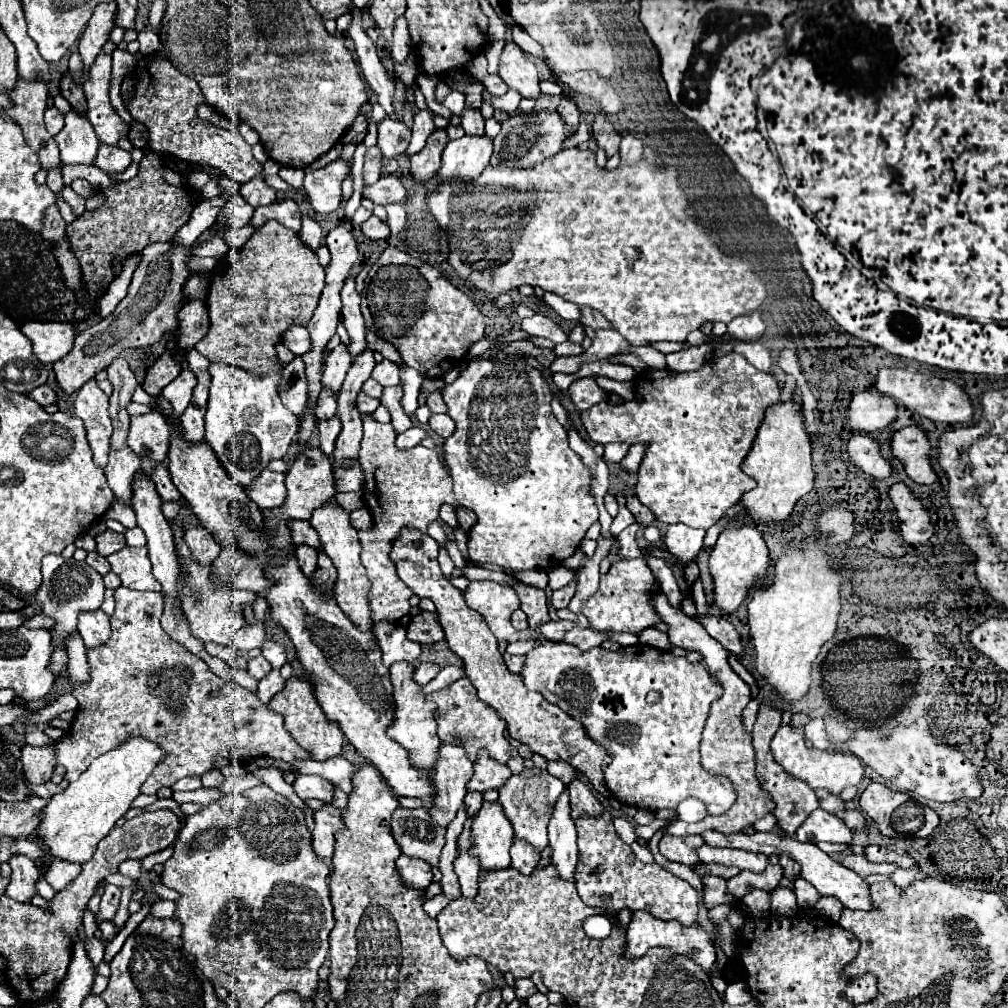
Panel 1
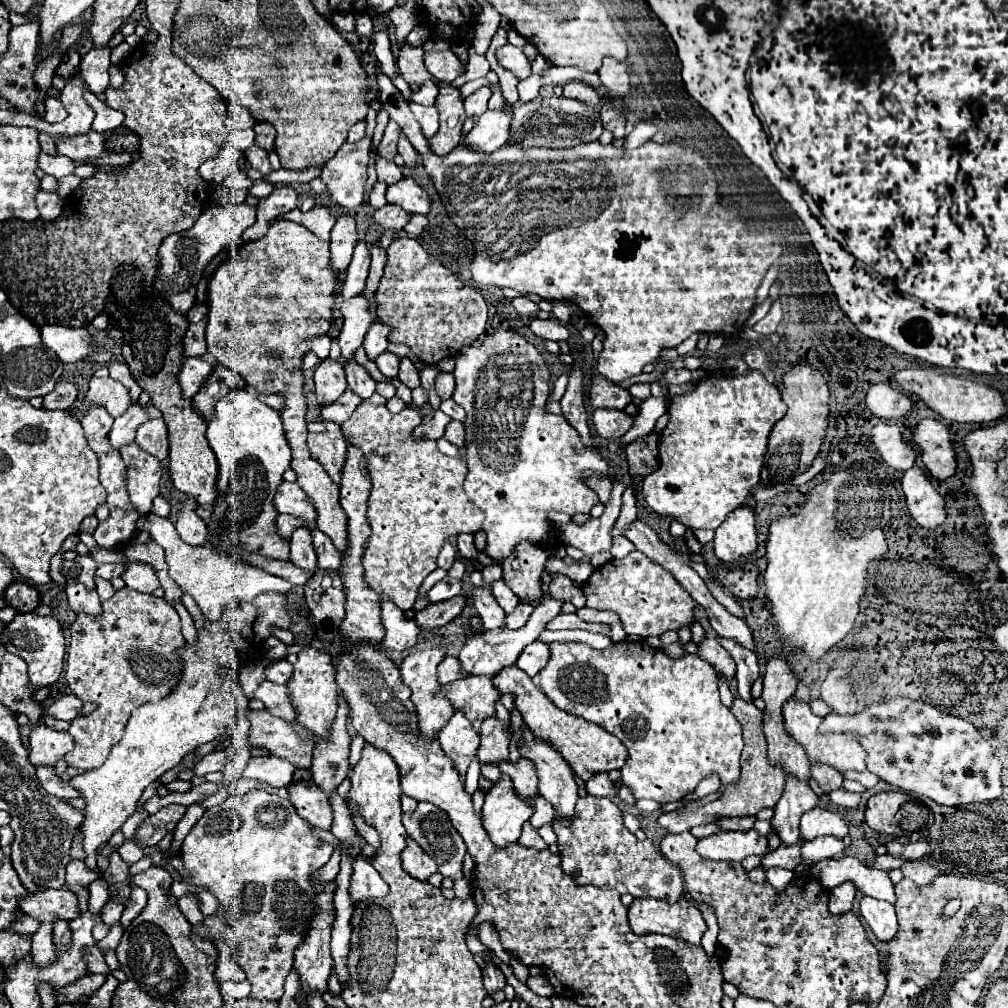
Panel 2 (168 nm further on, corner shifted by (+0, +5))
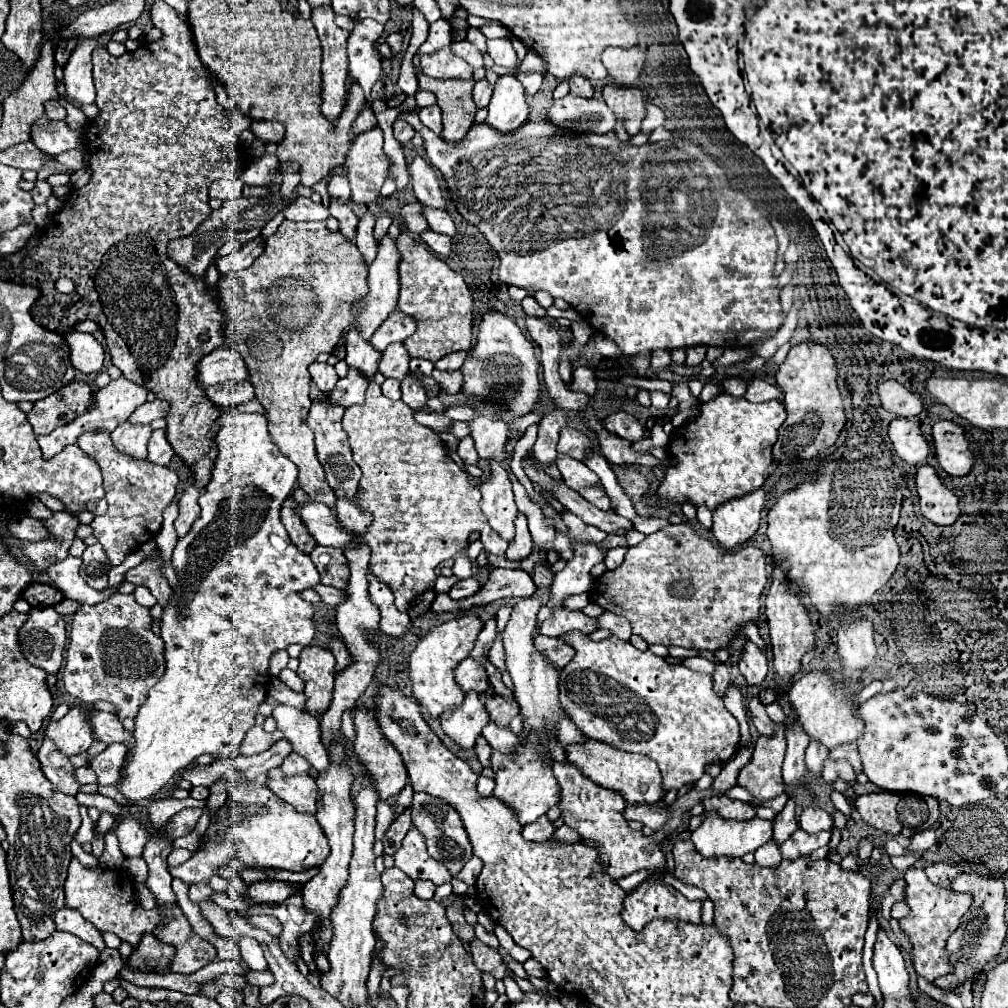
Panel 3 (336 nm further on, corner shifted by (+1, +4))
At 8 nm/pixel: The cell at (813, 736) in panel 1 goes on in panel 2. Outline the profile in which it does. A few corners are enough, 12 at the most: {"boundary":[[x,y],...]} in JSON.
{"boundary":[[894,698],[819,726],[868,770],[921,802],[1002,794],[968,720]]}

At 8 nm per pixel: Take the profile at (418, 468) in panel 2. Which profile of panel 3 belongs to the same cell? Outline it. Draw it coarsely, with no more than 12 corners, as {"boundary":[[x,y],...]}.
{"boundary":[[373,381],[343,429],[369,569],[399,611],[467,547],[479,489]]}

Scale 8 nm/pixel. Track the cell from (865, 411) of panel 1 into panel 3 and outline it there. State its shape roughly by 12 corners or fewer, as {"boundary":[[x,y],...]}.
{"boundary":[[897,381],[881,383],[883,409],[899,417],[923,411],[923,399]]}

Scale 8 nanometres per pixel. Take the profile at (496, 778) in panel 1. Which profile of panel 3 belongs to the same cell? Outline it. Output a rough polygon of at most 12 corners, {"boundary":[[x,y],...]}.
{"boundary":[[487,693],[485,705],[491,721],[501,727],[519,713],[515,699]]}

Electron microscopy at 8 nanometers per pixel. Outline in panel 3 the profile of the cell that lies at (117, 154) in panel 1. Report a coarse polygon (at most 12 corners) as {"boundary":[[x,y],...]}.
{"boundary":[[45,115],[31,141],[49,155],[83,147],[79,131]]}

